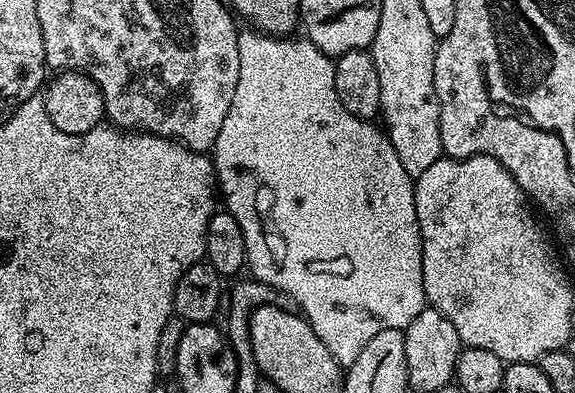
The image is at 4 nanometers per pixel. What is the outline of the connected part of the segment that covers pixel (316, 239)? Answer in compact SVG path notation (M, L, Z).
M254 28L238 31L241 76L237 80L237 92L233 92L233 100L229 104L229 113L225 115L225 124L221 124L221 132L217 132L213 147L215 180L222 201L223 198L227 201L224 202L225 209L241 226L241 236L245 236L250 273L258 282L269 284L297 300L303 317L311 325L313 332L317 332L321 344L329 348L329 356L333 356L339 366L348 368L354 364L362 348L373 336L382 330L406 331L407 326L413 324L413 320L417 320L417 316L428 305L423 287L423 245L417 224L415 184L409 172L405 172L401 160L397 160L397 152L393 152L393 144L386 133L378 125L375 127L374 121L353 116L353 112L345 112L337 96L332 55L321 53L312 42L290 42L291 40L287 36L260 34Z

